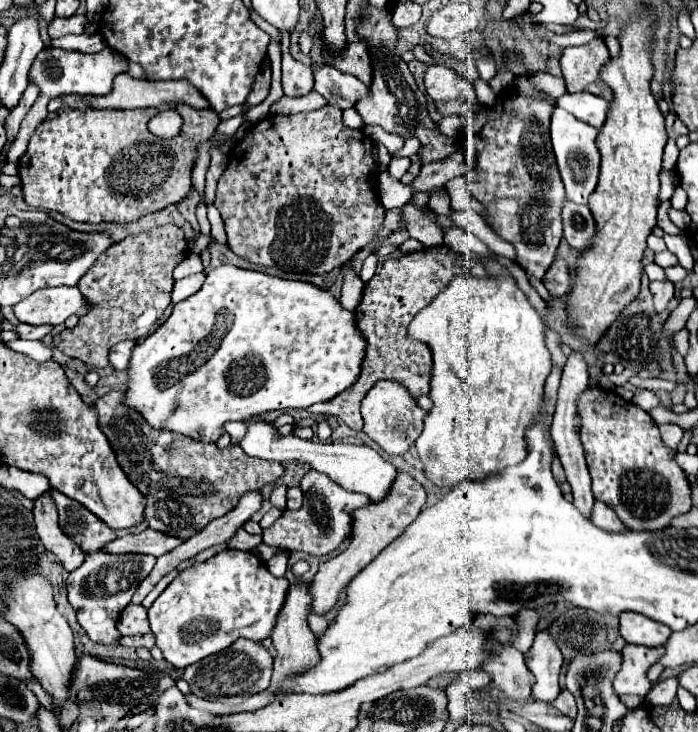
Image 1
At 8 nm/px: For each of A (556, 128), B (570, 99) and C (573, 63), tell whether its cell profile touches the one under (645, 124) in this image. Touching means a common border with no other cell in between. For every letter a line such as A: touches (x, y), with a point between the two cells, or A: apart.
A: touches (600, 166)
B: touches (606, 115)
C: touches (606, 82)

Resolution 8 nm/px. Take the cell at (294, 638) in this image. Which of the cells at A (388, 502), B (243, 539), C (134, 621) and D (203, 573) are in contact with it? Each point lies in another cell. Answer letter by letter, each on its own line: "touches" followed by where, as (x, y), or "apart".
A: touches (311, 596)
B: apart
C: apart
D: touches (279, 610)

